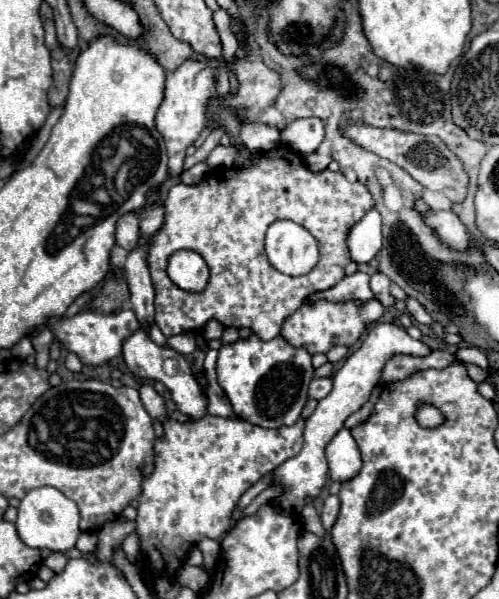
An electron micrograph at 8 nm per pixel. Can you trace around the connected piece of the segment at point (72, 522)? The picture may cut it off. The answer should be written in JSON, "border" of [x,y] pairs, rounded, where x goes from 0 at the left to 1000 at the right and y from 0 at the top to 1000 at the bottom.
{"border":[[[80,811],[60,818],[40,835],[32,885],[40,902],[48,902],[48,908],[56,908],[60,915],[80,915],[80,918],[96,915],[104,922],[132,922],[148,915],[152,898],[160,895],[156,871],[160,871],[160,855],[140,831],[132,831],[120,818],[104,811]]]}

